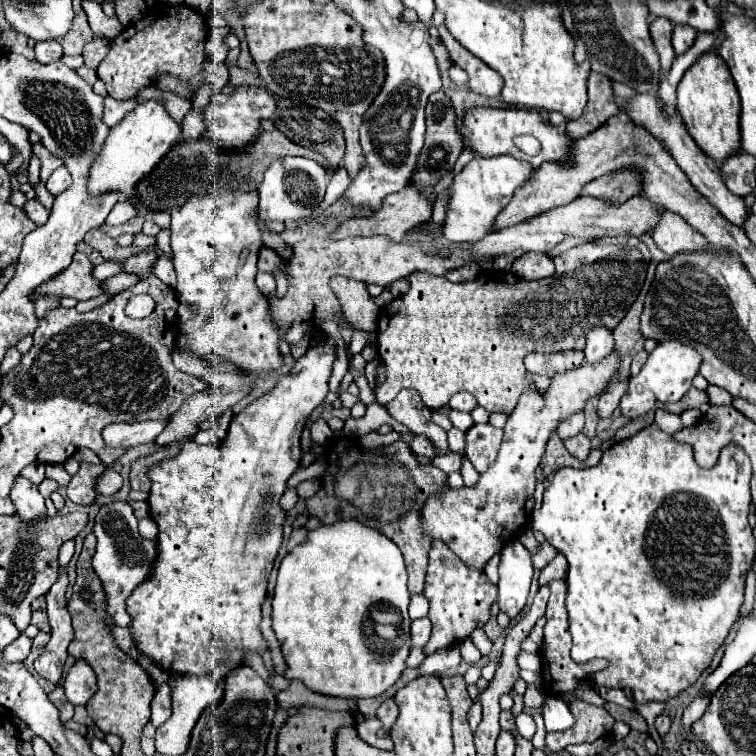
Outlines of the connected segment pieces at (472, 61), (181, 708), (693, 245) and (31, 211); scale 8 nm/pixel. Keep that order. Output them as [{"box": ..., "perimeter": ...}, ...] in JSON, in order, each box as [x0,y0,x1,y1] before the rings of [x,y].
[{"box":[438,25,502,97],"perimeter":[[[440,25],[438,31],[440,31],[440,41],[446,45],[452,63],[462,67],[468,73],[470,91],[474,91],[478,95],[484,95],[484,97],[500,95],[500,89],[502,89],[500,75],[496,75],[494,69],[484,65],[478,57],[470,55],[458,41],[454,41],[454,37],[450,35],[450,31],[444,25]]]},{"box":[156,677,224,755],"perimeter":[[[176,677],[170,679],[172,685],[172,717],[156,729],[156,751],[164,755],[184,755],[188,751],[188,741],[192,735],[192,729],[200,717],[200,713],[222,699],[224,695],[224,681],[218,681],[218,677]]]},{"box":[650,211,710,257],"perimeter":[[[660,211],[660,221],[650,231],[650,237],[668,257],[710,247],[696,229],[692,229],[678,213],[672,211]]]},{"box":[24,199,50,225],"perimeter":[[[38,199],[28,201],[28,203],[24,205],[24,211],[28,213],[28,217],[30,217],[36,225],[44,225],[46,219],[48,219],[48,215],[50,215],[50,211],[48,211]]]}]

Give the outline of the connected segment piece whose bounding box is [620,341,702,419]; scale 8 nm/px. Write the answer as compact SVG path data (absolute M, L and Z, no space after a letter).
M680 341L658 343L658 347L650 353L648 361L644 363L642 371L630 379L628 391L620 401L620 413L626 419L636 419L636 417L646 415L650 409L656 409L664 403L680 401L680 397L684 393L688 393L688 389L692 387L692 379L698 373L700 363L702 363L700 355L692 347L682 345Z

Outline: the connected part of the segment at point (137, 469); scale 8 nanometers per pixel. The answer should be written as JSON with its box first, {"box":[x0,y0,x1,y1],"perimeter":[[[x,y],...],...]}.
{"box":[130,441,178,491],"perimeter":[[[178,441],[166,445],[166,447],[160,447],[156,453],[150,453],[146,457],[140,457],[132,463],[132,469],[130,469],[130,479],[132,479],[132,489],[138,489],[138,491],[150,491],[150,479],[146,477],[146,469],[152,465],[152,463],[158,463],[170,455],[176,455],[178,453]]]}

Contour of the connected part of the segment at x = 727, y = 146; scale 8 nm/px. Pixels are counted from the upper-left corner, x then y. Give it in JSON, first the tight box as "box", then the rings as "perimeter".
{"box":[676,51,740,161],"perimeter":[[[712,51],[704,53],[688,69],[678,85],[678,103],[676,111],[682,117],[690,137],[696,141],[696,145],[714,161],[726,161],[728,157],[736,155],[740,151],[740,99],[736,85],[732,81],[732,75],[726,67],[726,63]]]}

